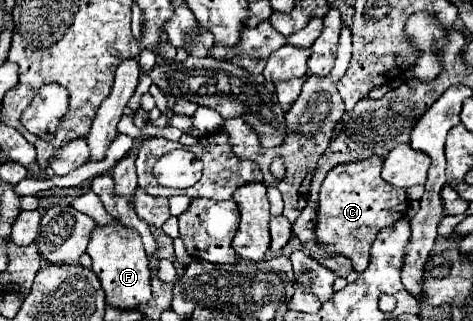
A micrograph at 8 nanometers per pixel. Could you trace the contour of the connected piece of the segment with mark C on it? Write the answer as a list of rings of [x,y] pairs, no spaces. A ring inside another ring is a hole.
[[[371,155],[369,159],[335,165],[321,183],[319,211],[315,235],[319,243],[333,245],[335,251],[347,255],[353,261],[355,271],[363,271],[369,265],[369,249],[375,241],[375,233],[403,219],[407,213],[405,189],[389,185],[381,177],[383,157]]]

